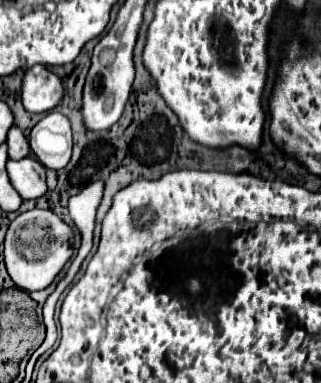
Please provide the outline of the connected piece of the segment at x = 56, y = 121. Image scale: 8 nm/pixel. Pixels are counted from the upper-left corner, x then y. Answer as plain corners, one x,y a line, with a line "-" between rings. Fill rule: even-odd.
51,111
47,113
29,135
31,151
49,169
63,169
73,153
71,123
65,115

